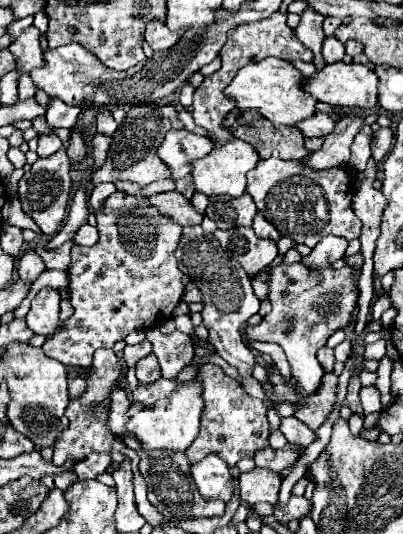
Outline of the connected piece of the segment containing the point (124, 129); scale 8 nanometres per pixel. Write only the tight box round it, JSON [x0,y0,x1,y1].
[92,106,172,186]

